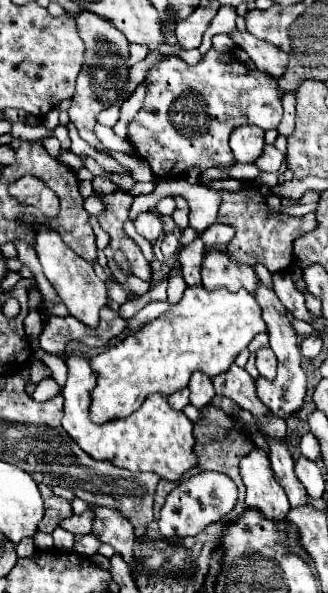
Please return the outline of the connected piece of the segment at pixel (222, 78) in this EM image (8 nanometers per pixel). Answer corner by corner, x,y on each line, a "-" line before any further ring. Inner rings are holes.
209,50
197,66
189,66
185,60
169,56
165,62
147,72
149,88
145,104
131,120
127,138
133,142
137,156
149,162
157,178
183,178
191,168
207,170
217,166
233,166
235,156
231,156
229,136
235,128
243,124
253,124
263,130
279,126
283,108
277,82
271,80
271,76
263,76
263,72
259,72
257,68
251,70
233,58
233,54
219,54
215,50

